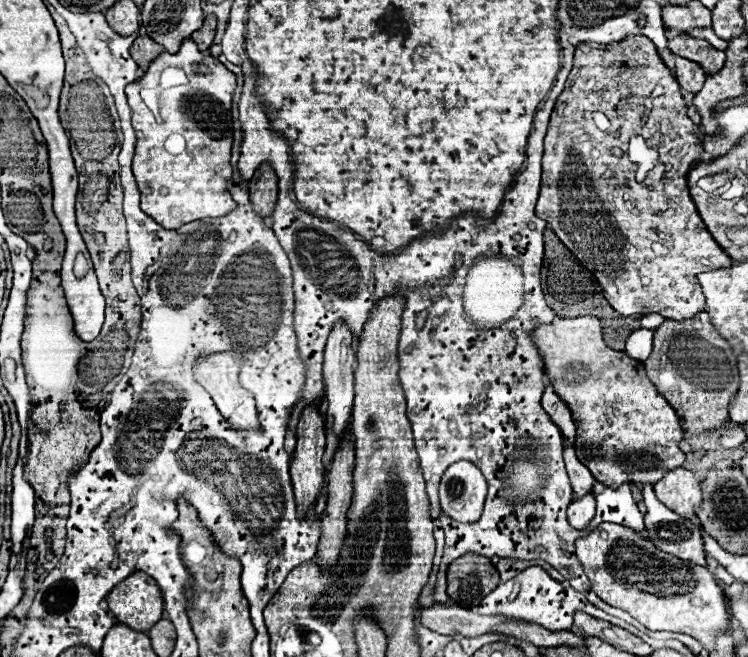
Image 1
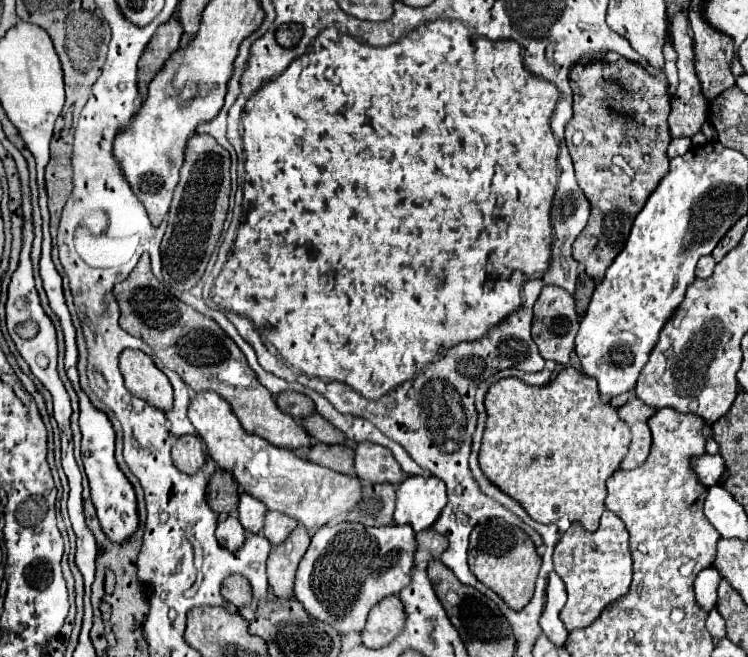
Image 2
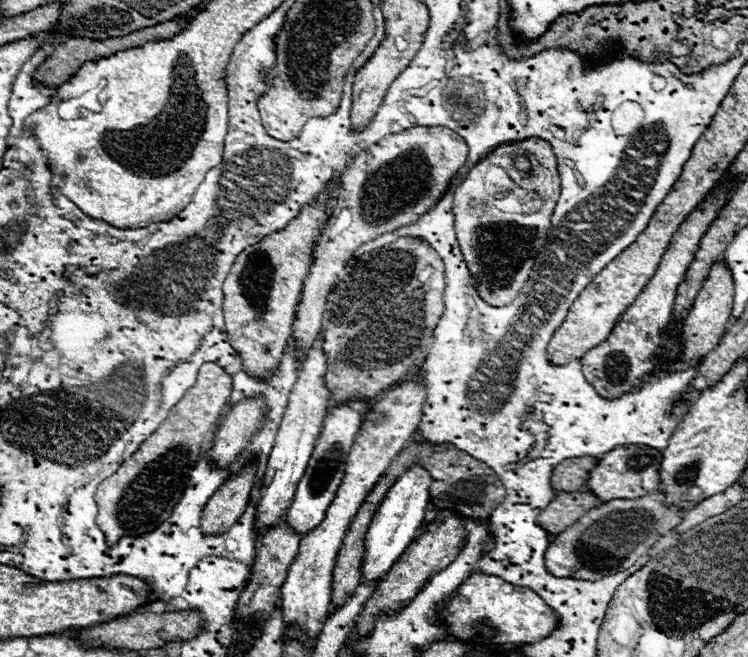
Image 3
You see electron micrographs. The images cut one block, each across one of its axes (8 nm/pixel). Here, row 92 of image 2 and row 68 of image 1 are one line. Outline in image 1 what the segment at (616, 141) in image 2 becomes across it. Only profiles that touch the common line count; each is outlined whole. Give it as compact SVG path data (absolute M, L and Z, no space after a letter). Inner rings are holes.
M628 36L620 42L612 42L612 44L592 44L592 42L584 42L576 48L576 54L574 54L574 70L572 74L568 76L566 80L566 86L562 90L562 94L558 96L556 100L556 108L552 112L552 118L550 118L550 126L548 126L548 134L544 138L544 158L542 158L542 188L540 188L540 198L538 198L538 204L536 204L536 214L546 220L550 224L550 228L556 232L556 236L564 242L564 246L596 276L596 280L600 282L602 286L602 294L604 298L610 302L610 306L620 312L622 316L632 316L632 314L650 314L650 312L656 312L656 314L662 314L664 318L670 318L670 320L682 320L682 318L692 318L694 314L702 312L706 308L706 300L704 300L704 294L702 294L702 288L698 284L698 274L700 272L708 272L708 270L716 270L716 268L726 268L732 264L730 256L716 244L716 240L712 238L712 234L708 234L698 210L696 210L696 204L692 202L690 198L690 192L688 192L688 170L692 170L692 166L696 166L700 162L700 154L702 154L702 146L700 146L700 128L688 118L688 106L682 98L682 92L680 92L680 86L676 82L676 78L672 76L672 72L664 66L664 62L660 60L658 52L656 52L656 46L644 38L644 36ZM646 106L654 106L652 110L666 110L666 164L670 164L670 180L666 180L666 186L664 186L664 192L662 192L662 198L664 200L620 200L620 198L638 198L640 196L640 190L642 186L634 180L634 174L630 172L628 178L620 178L616 180L616 166L620 168L620 164L628 164L628 162L620 162L624 158L628 158L628 140L632 134L642 134L642 120L638 120L638 116L642 116L642 112L646 110ZM596 112L602 112L608 120L610 120L610 128L608 130L600 130L594 122L594 114Z

